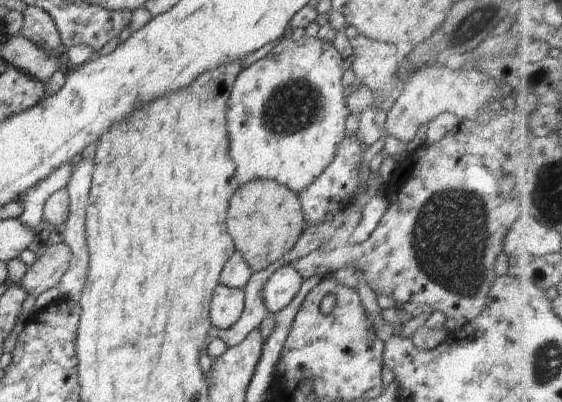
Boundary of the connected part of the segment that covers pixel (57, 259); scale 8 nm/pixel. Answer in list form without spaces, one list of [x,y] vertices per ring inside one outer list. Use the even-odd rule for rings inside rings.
[[[65,243],[53,244],[45,248],[43,255],[29,267],[19,285],[28,294],[38,296],[57,286],[71,263],[71,251]]]

